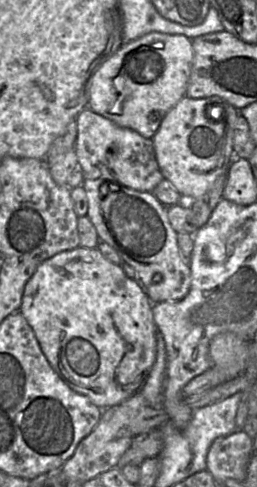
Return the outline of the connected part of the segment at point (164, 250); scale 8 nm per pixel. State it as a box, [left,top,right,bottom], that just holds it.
[82,179,191,303]

